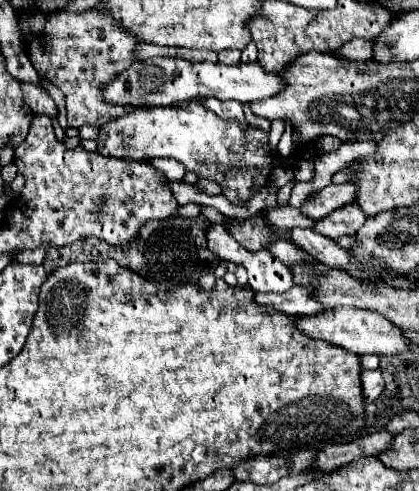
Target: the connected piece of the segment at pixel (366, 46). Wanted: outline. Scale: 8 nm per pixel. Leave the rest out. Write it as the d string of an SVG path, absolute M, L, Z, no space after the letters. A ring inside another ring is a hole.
M351 40L345 44L345 48L339 48L335 54L343 56L345 60L357 60L357 62L371 62L373 56L373 42L371 40Z

